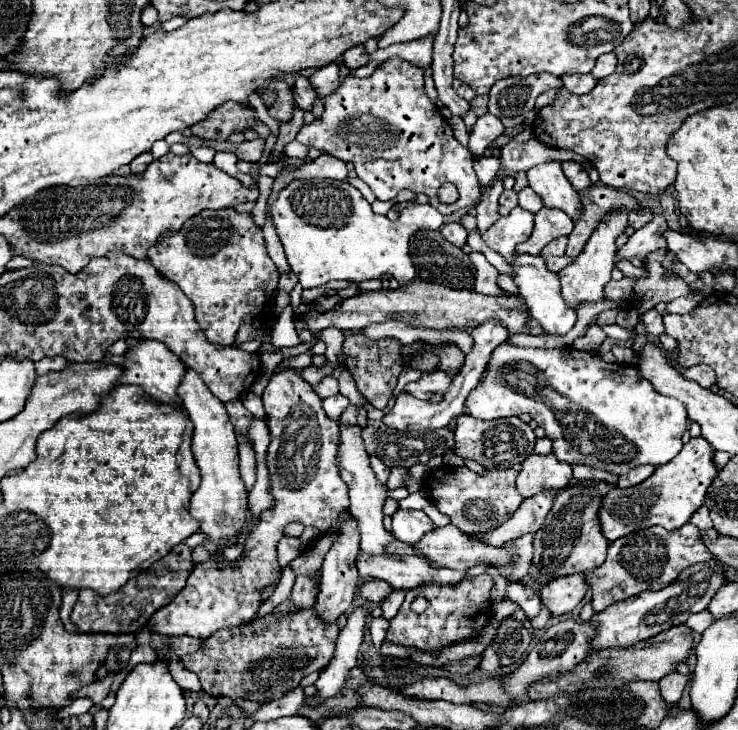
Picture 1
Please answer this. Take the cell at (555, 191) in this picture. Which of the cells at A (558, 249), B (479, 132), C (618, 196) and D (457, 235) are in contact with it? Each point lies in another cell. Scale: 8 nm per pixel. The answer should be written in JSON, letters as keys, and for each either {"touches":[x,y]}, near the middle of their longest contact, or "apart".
{"A":"apart","B":"apart","C":{"touches":[581,207]},"D":"apart"}

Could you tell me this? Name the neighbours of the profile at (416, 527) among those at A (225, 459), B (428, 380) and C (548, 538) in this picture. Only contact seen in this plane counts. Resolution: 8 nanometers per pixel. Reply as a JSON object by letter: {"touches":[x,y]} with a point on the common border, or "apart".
{"A":"apart","B":"apart","C":"apart"}

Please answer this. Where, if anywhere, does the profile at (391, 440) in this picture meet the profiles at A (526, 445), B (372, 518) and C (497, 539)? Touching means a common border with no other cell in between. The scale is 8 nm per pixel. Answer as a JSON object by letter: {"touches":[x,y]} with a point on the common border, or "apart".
{"A":{"touches":[454,439]},"B":{"touches":[363,442]},"C":"apart"}

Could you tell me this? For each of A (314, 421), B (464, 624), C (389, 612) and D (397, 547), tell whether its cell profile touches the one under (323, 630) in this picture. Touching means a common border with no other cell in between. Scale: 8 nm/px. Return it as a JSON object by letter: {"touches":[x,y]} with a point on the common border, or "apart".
{"A":{"touches":[228,627]},"B":"apart","C":"apart","D":"apart"}

